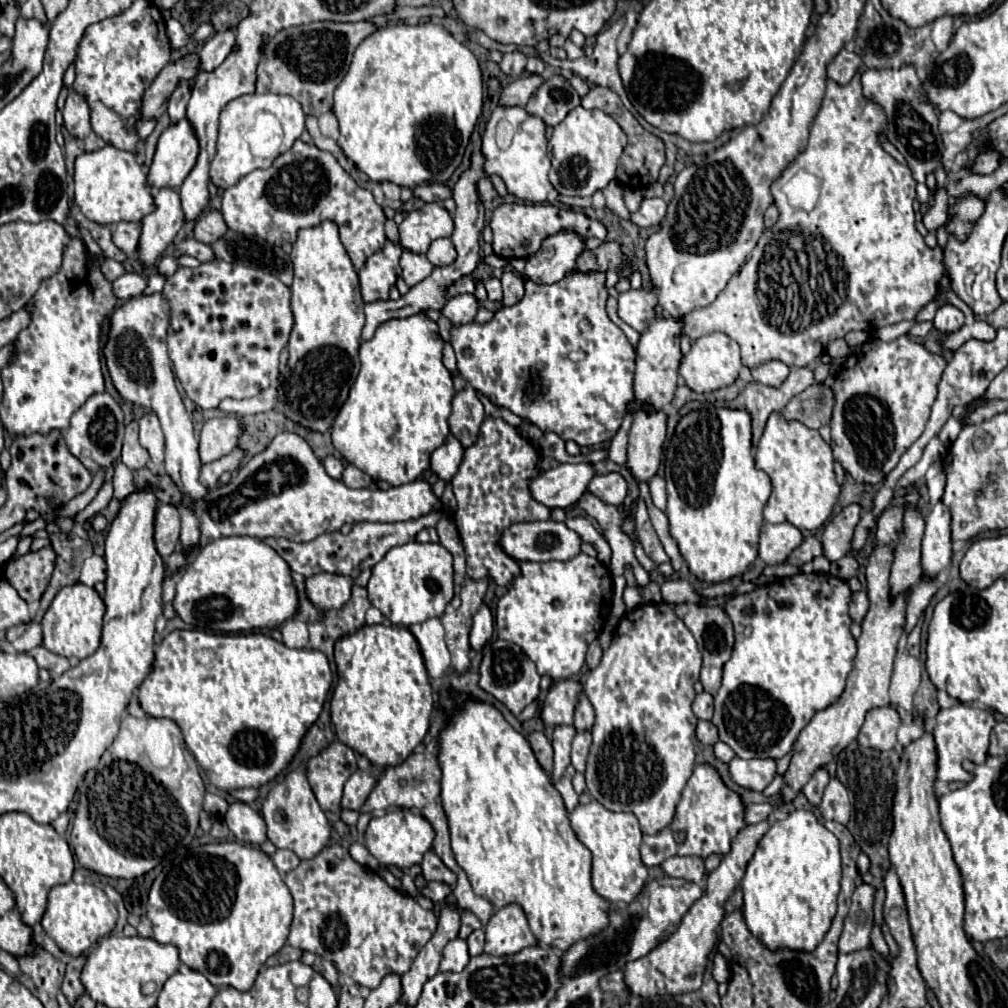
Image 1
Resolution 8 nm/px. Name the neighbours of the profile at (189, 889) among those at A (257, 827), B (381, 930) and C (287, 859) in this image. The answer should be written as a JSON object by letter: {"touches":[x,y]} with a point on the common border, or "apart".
{"A":{"touches":[244,843]},"B":{"touches":[293,906]},"C":{"touches":[275,866]}}

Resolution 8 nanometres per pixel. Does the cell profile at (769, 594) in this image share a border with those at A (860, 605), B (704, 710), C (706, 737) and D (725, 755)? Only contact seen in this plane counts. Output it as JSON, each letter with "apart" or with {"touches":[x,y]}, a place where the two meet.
{"A":{"touches":[848,609]},"B":{"touches":[713,707]},"C":{"touches":[716,728]},"D":{"touches":[729,747]}}

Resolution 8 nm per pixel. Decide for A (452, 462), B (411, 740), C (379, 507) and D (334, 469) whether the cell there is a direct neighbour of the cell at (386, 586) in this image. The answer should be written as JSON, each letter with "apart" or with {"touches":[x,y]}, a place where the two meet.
{"A":"apart","B":{"touches":[397,625]},"C":"apart","D":"apart"}

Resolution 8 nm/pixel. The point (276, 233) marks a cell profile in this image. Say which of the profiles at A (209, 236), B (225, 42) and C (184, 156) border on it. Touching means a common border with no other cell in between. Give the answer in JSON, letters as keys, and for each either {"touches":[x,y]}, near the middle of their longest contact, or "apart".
{"A":{"touches":[224,219]},"B":"apart","C":"apart"}

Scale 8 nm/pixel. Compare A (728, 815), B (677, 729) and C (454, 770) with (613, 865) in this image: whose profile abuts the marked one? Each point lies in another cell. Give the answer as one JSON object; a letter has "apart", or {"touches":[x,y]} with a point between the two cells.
{"A":{"touches":[640,853]},"B":{"touches":[619,812]},"C":{"touches":[590,861]}}

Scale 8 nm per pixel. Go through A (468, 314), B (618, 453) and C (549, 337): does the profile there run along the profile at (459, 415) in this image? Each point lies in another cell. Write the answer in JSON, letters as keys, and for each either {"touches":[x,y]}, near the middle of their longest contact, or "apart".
{"A":"apart","B":"apart","C":{"touches":[473,387]}}

